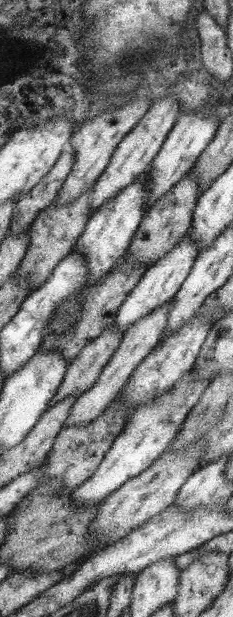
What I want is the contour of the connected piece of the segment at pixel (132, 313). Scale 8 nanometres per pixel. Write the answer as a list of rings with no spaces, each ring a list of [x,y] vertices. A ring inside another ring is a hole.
[[[190,232],[180,240],[180,243],[161,260],[158,260],[153,266],[150,266],[137,283],[137,286],[131,290],[128,297],[123,301],[119,307],[114,324],[121,332],[129,330],[138,320],[144,316],[151,314],[154,310],[161,308],[166,302],[170,302],[172,298],[179,292],[181,286],[185,282],[187,275],[192,269],[193,262],[199,254],[196,248],[196,242],[192,240]]]

